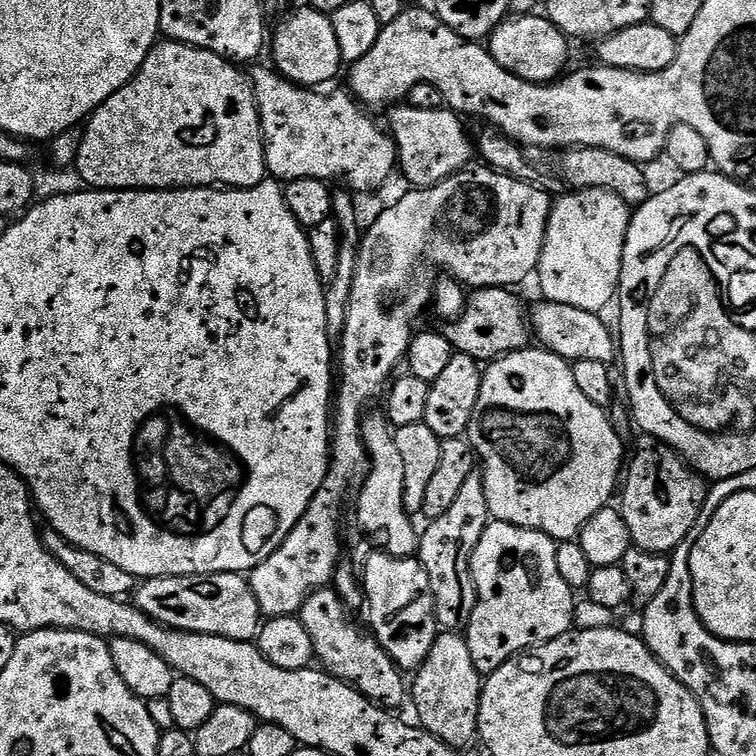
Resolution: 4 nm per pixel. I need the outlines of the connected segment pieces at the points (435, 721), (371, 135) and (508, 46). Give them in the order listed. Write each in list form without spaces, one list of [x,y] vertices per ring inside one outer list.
[[[441,631],[437,635],[434,646],[426,658],[422,667],[416,669],[414,679],[410,684],[410,704],[416,707],[415,719],[419,727],[426,729],[434,738],[446,742],[451,748],[461,750],[471,740],[475,741],[478,736],[478,706],[480,705],[480,690],[482,687],[482,673],[474,666],[474,658],[470,658],[470,646],[467,639],[459,632]]]
[[[267,66],[268,68],[256,68],[250,72],[250,79],[252,81],[252,89],[254,90],[254,98],[258,106],[258,114],[260,115],[260,129],[264,135],[264,166],[269,177],[272,177],[281,182],[289,180],[301,180],[302,178],[314,178],[315,180],[323,180],[325,182],[333,182],[332,180],[340,180],[344,176],[344,180],[349,189],[353,193],[359,192],[376,192],[388,179],[391,178],[392,172],[397,171],[398,161],[396,159],[396,141],[392,139],[391,135],[383,127],[380,128],[367,116],[369,113],[358,103],[355,96],[344,92],[332,92],[328,97],[323,96],[323,91],[313,90],[311,88],[302,88],[299,84],[291,84],[290,81],[285,80],[275,67]]]
[[[520,14],[505,19],[486,40],[488,53],[494,62],[498,62],[498,66],[502,66],[502,70],[535,84],[550,84],[561,79],[562,73],[569,67],[568,44],[569,37],[544,14]]]

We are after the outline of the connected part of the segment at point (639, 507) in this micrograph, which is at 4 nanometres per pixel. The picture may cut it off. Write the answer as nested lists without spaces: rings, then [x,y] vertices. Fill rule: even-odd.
[[[647,434],[639,438],[640,449],[633,456],[631,453],[626,464],[618,507],[626,522],[626,530],[630,530],[632,547],[641,548],[644,552],[670,554],[693,535],[709,485],[700,473],[693,472],[683,458],[673,452],[669,444]]]

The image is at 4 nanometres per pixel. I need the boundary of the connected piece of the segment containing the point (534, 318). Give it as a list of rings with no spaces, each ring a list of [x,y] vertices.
[[[541,299],[540,304],[531,305],[530,328],[541,345],[555,356],[569,362],[602,362],[611,365],[618,356],[618,340],[610,329],[604,325],[604,316],[578,310],[574,306],[562,306],[558,302]]]

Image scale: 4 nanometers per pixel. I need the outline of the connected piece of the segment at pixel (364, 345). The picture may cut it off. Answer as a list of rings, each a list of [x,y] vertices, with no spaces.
[[[469,166],[464,171],[454,174],[450,178],[446,178],[442,182],[438,182],[429,188],[421,188],[419,190],[408,190],[401,200],[396,200],[372,225],[367,225],[366,231],[363,233],[359,249],[356,254],[356,273],[354,274],[354,286],[350,290],[350,302],[346,308],[346,326],[344,333],[338,337],[338,391],[334,396],[334,435],[330,440],[330,463],[328,473],[324,479],[324,487],[318,490],[318,494],[314,494],[314,498],[310,502],[310,506],[306,510],[306,514],[302,514],[302,518],[294,526],[294,530],[290,530],[290,534],[286,538],[286,542],[282,542],[282,546],[278,546],[278,550],[274,550],[274,554],[270,554],[270,558],[266,558],[266,562],[262,562],[256,568],[253,568],[250,573],[250,583],[254,590],[254,598],[258,598],[258,606],[260,607],[260,615],[264,618],[275,618],[277,616],[296,616],[300,608],[306,602],[306,598],[311,592],[316,592],[319,588],[329,587],[333,583],[337,568],[342,563],[340,557],[340,519],[344,516],[344,499],[348,496],[348,491],[357,483],[358,477],[365,471],[368,462],[368,451],[364,449],[364,439],[360,433],[362,417],[369,411],[370,406],[376,399],[383,397],[386,392],[386,385],[393,379],[396,367],[405,363],[408,355],[408,347],[414,335],[414,327],[412,323],[423,314],[432,302],[432,286],[434,283],[433,273],[424,272],[424,264],[429,264],[432,268],[440,268],[441,273],[453,276],[455,280],[467,286],[469,289],[477,288],[507,288],[511,289],[512,284],[520,284],[528,275],[535,273],[540,267],[540,255],[542,254],[542,246],[546,238],[546,226],[548,219],[552,213],[554,203],[553,197],[544,189],[536,187],[534,184],[527,184],[524,180],[515,180],[513,176],[507,176],[504,172],[498,172],[494,168],[487,166]]]

